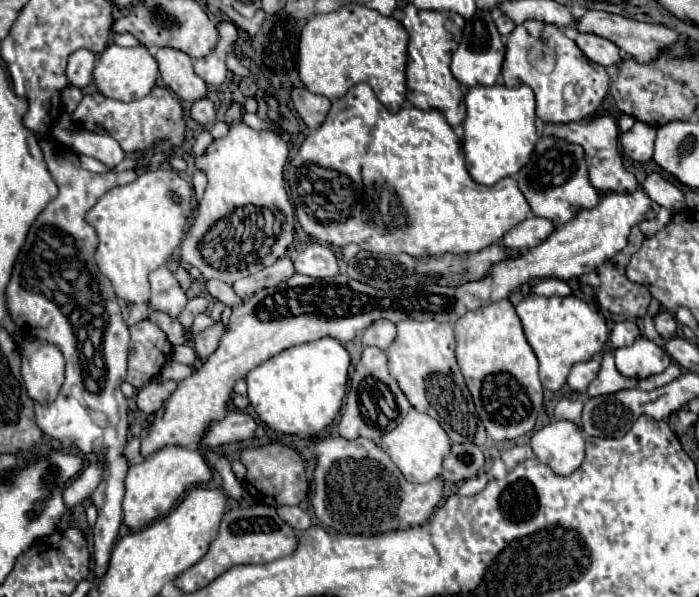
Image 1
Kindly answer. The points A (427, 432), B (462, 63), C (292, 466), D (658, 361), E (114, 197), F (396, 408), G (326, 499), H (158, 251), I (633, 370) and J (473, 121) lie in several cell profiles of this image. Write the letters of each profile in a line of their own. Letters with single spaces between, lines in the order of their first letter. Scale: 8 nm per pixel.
A
B
C
D I
E H
F
G
J

